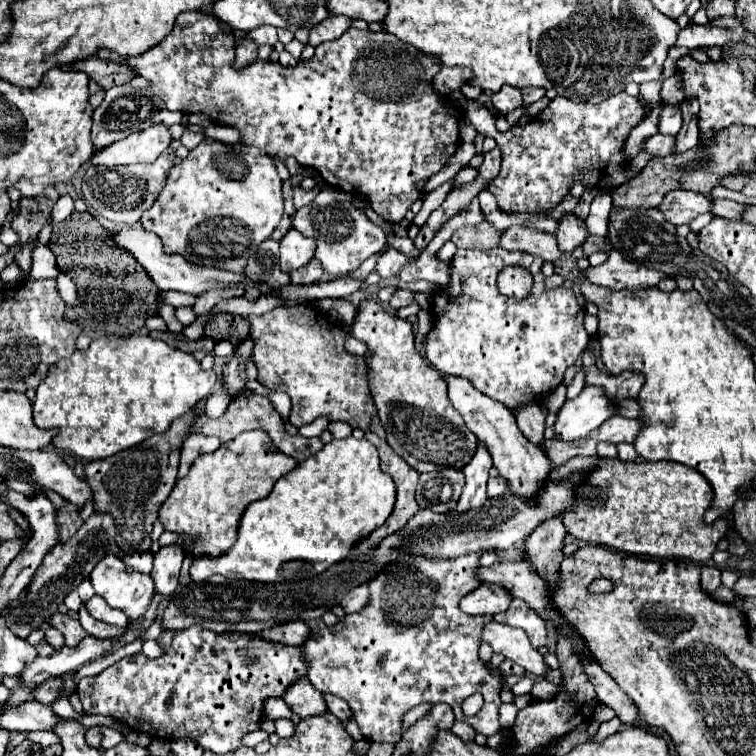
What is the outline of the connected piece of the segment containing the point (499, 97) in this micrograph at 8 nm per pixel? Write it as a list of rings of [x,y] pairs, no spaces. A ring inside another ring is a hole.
[[[504,86],[500,92],[496,92],[492,96],[492,106],[500,114],[508,114],[508,112],[512,112],[512,110],[516,110],[516,108],[522,106],[522,94],[514,86]]]

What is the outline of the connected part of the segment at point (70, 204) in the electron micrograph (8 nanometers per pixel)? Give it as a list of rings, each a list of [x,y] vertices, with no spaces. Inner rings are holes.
[[[60,196],[52,210],[52,222],[62,222],[74,212],[74,200],[70,196]]]

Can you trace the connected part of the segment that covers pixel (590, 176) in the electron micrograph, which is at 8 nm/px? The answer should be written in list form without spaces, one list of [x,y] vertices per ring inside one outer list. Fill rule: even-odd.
[[[620,92],[600,104],[588,104],[588,102],[576,104],[558,96],[526,126],[512,126],[506,132],[496,130],[494,126],[496,118],[478,100],[466,100],[464,108],[466,108],[466,118],[476,126],[476,130],[482,132],[484,136],[492,136],[498,142],[498,148],[502,152],[502,170],[496,176],[496,180],[490,184],[490,192],[496,196],[498,206],[506,212],[534,212],[534,214],[540,208],[558,206],[574,184],[584,184],[586,188],[598,190],[598,192],[608,192],[608,190],[614,190],[614,186],[624,184],[628,180],[626,176],[628,162],[622,154],[624,142],[630,130],[644,116],[642,104],[636,98],[628,96],[626,92]]]

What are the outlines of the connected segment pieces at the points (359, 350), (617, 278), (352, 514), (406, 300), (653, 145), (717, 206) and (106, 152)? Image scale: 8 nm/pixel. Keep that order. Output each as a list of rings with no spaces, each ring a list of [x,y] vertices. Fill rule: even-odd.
[[[348,334],[348,338],[346,338],[346,350],[348,352],[352,352],[354,356],[366,356],[366,344],[362,344],[362,340],[356,340],[356,338],[352,338],[350,334]]]
[[[612,250],[610,258],[598,266],[590,266],[584,271],[586,280],[598,286],[608,288],[626,288],[626,290],[640,290],[640,288],[654,288],[660,280],[672,278],[664,272],[654,272],[644,266],[636,266],[626,262],[624,258],[618,258],[618,252]]]
[[[354,436],[344,440],[334,438],[332,442],[324,444],[322,450],[318,450],[314,456],[282,476],[268,498],[252,502],[242,516],[238,542],[218,558],[208,556],[210,568],[194,560],[189,570],[190,576],[194,582],[208,580],[215,574],[230,580],[242,579],[248,582],[292,582],[322,574],[338,560],[344,560],[354,544],[370,536],[370,532],[374,532],[388,520],[394,508],[394,500],[394,482],[388,474],[382,474],[374,444],[370,444],[366,438],[356,440]]]
[[[397,289],[397,291],[390,298],[388,304],[390,304],[394,310],[398,310],[398,308],[402,308],[402,306],[412,304],[413,301],[413,292],[404,289]]]
[[[656,134],[652,138],[646,140],[642,152],[648,152],[650,156],[666,156],[674,152],[674,140],[676,136],[664,136],[664,134]]]
[[[710,196],[712,200],[712,208],[710,212],[718,218],[726,218],[726,220],[740,220],[740,214],[746,210],[744,204],[738,204],[738,202],[732,202],[732,200],[726,200],[726,198],[714,198]]]
[[[156,124],[142,132],[132,132],[120,142],[110,144],[110,148],[102,148],[102,152],[94,152],[90,164],[94,166],[122,166],[122,164],[138,164],[138,162],[154,162],[172,142],[172,136],[166,126]]]

